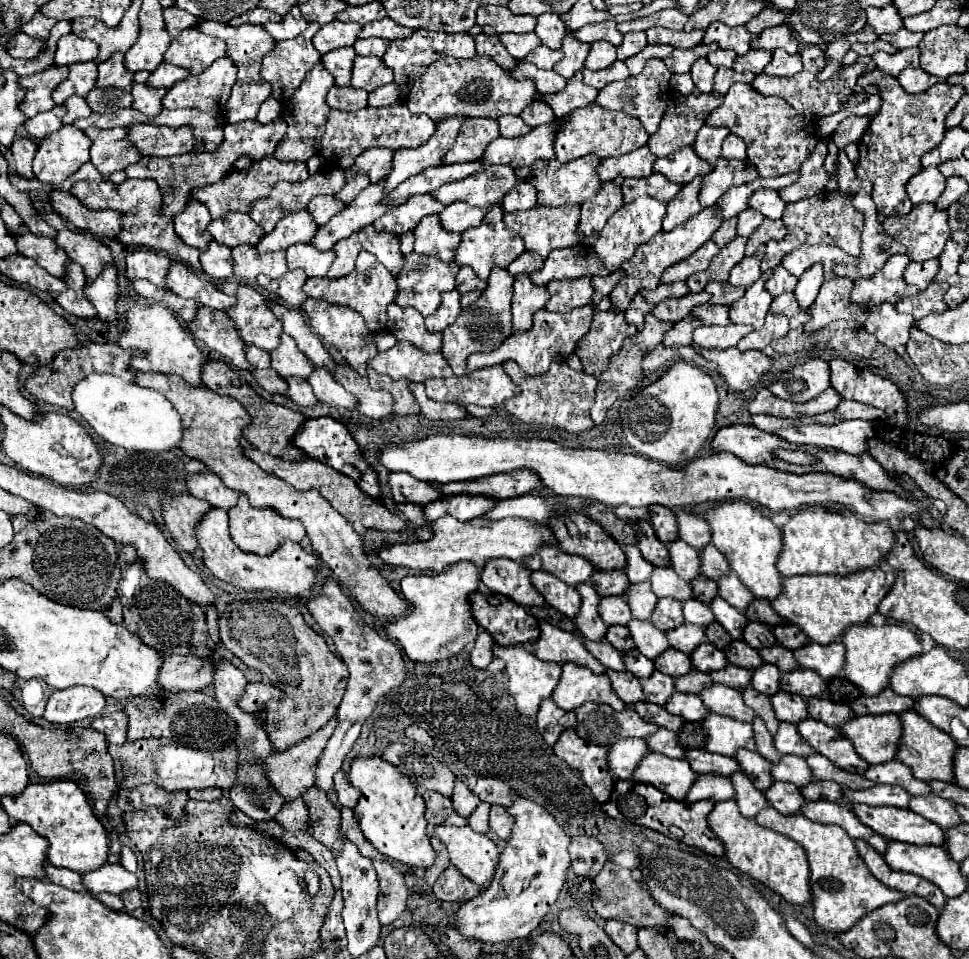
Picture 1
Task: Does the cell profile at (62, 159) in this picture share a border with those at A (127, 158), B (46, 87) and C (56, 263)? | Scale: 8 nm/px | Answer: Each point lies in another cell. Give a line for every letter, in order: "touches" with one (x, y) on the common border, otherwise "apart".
A: touches (90, 145)
B: apart
C: apart

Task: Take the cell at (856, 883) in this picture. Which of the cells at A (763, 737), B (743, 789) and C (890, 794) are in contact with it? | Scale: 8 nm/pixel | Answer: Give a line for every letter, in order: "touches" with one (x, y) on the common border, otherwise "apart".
A: apart
B: touches (761, 810)
C: apart

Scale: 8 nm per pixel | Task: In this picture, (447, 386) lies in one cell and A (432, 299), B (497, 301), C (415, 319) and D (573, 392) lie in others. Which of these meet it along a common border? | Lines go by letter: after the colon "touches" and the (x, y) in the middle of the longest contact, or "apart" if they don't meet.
A: apart
B: touches (459, 375)
C: apart
D: touches (511, 381)

